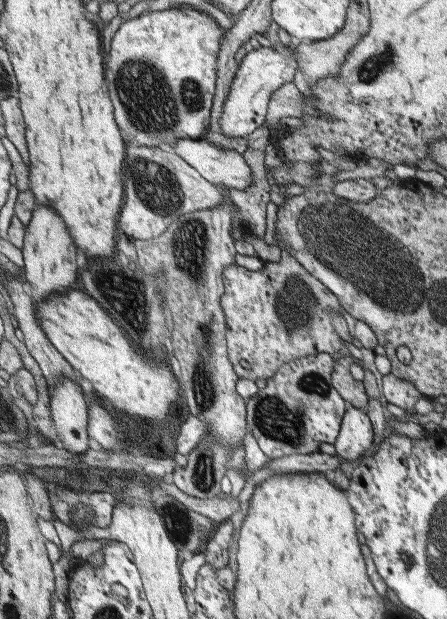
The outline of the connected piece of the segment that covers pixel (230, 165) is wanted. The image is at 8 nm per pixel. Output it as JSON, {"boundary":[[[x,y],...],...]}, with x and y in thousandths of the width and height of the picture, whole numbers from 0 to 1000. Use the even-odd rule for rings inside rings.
{"boundary":[[[405,223],[389,239],[434,267],[472,296],[506,307],[553,305],[568,297],[568,279],[548,250],[528,241],[506,241],[468,225]]]}

